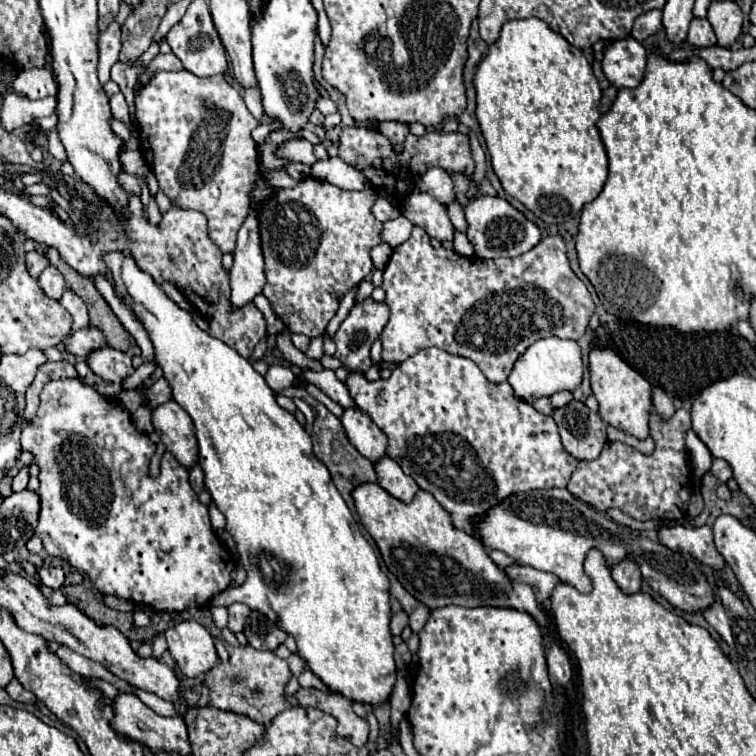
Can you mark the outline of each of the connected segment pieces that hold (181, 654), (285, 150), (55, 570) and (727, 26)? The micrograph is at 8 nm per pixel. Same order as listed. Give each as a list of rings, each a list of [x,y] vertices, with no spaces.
[[[182,621],[168,629],[166,641],[176,665],[188,677],[206,675],[218,663],[212,635],[196,621]]]
[[[298,139],[298,141],[286,141],[284,147],[278,149],[278,155],[280,157],[286,157],[286,159],[292,159],[292,161],[300,161],[304,165],[314,165],[318,159],[314,155],[314,145],[306,139]]]
[[[42,567],[40,569],[40,579],[50,589],[62,589],[66,575],[60,567]]]
[[[712,1],[708,21],[718,37],[718,45],[730,49],[742,31],[742,11],[734,1]]]

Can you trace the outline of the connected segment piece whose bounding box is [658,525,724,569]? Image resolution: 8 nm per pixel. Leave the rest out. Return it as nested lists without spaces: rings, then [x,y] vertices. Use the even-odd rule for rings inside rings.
[[[660,527],[658,529],[658,539],[662,545],[670,547],[672,551],[682,551],[694,555],[700,563],[706,563],[714,569],[724,567],[722,555],[716,551],[714,541],[712,541],[712,529],[710,527]]]

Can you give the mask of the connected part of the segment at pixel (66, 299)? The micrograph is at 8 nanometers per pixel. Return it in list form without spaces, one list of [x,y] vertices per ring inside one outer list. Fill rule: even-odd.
[[[70,289],[64,291],[62,299],[60,299],[60,305],[72,315],[74,323],[72,323],[72,331],[76,329],[82,329],[88,325],[88,309],[86,309],[86,303]]]

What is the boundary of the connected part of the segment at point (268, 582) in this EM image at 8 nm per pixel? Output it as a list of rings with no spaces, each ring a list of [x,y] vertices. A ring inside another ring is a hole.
[[[108,253],[104,255],[106,265],[112,271],[114,277],[114,289],[116,293],[120,293],[124,297],[124,303],[134,311],[134,315],[140,319],[140,323],[146,327],[154,349],[156,349],[156,361],[158,365],[164,369],[164,377],[170,381],[172,385],[172,399],[192,417],[194,429],[196,429],[196,439],[198,439],[198,463],[204,471],[204,485],[212,495],[214,505],[220,509],[220,513],[226,517],[226,531],[234,537],[236,541],[236,553],[238,553],[238,563],[246,569],[248,579],[244,581],[244,585],[240,587],[228,587],[226,591],[222,591],[218,597],[212,599],[212,605],[224,605],[230,607],[232,603],[244,603],[250,609],[256,609],[260,613],[264,613],[268,619],[272,619],[282,631],[294,635],[296,643],[298,643],[298,655],[308,663],[308,667],[312,669],[312,673],[316,677],[320,677],[332,691],[354,699],[354,701],[364,701],[368,705],[378,705],[382,701],[386,701],[392,693],[392,687],[396,683],[396,665],[394,665],[394,645],[392,645],[392,635],[388,629],[390,623],[390,597],[388,597],[388,577],[382,573],[376,553],[370,547],[370,543],[364,539],[364,535],[360,533],[346,501],[342,499],[342,495],[338,493],[338,489],[334,487],[330,473],[326,471],[326,465],[322,461],[316,459],[316,455],[312,453],[312,439],[306,433],[306,429],[296,421],[296,417],[292,413],[288,413],[286,409],[282,409],[276,403],[276,395],[274,391],[268,387],[268,383],[264,381],[264,377],[260,373],[256,373],[250,365],[248,359],[240,357],[232,347],[228,347],[224,341],[208,335],[206,331],[198,329],[198,325],[192,321],[190,311],[180,309],[174,301],[170,301],[166,297],[166,293],[154,283],[154,279],[140,271],[134,263],[134,259],[126,259],[122,253]]]

